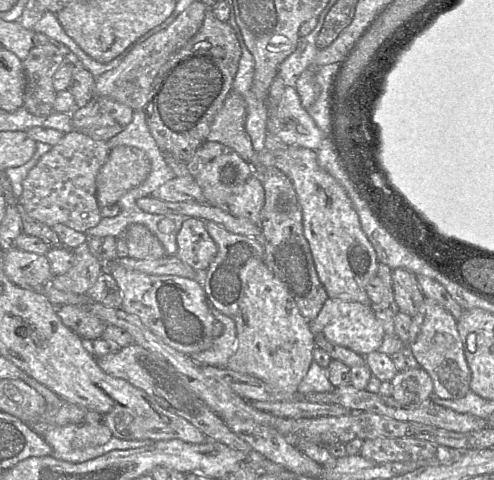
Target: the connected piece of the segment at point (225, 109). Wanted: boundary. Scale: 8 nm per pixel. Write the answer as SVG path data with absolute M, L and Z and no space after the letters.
M231 90L211 124L207 141L219 142L228 146L250 165L255 165L257 152L245 129L245 121L245 100L240 94Z

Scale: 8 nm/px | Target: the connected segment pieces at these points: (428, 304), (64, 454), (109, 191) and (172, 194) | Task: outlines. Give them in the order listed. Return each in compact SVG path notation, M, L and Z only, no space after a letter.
M424 298L410 325L409 348L433 382L434 394L443 399L459 399L470 390L471 370L466 361L457 320L435 300Z
M68 424L48 430L44 434L44 440L52 447L52 457L71 463L82 463L112 450L127 450L148 447L154 444L151 439L123 440L112 436L104 445L73 449L71 446L75 432L80 424Z
M116 146L96 176L96 197L101 207L118 203L129 190L149 175L151 163L146 153L130 146Z
M191 174L165 182L150 196L167 202L205 203L202 190Z

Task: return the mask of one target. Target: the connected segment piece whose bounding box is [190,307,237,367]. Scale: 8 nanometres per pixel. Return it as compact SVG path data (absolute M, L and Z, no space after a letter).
M211 307L211 311L215 319L223 324L223 332L214 338L209 349L190 356L199 364L226 367L237 342L236 324L233 317L221 313L214 307Z

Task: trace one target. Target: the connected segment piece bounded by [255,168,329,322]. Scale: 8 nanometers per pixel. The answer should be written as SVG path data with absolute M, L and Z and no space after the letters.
M255 168L260 175L265 192L265 202L260 213L264 262L283 283L302 316L314 320L329 298L317 272L310 245L303 233L302 209L290 178L277 168Z

